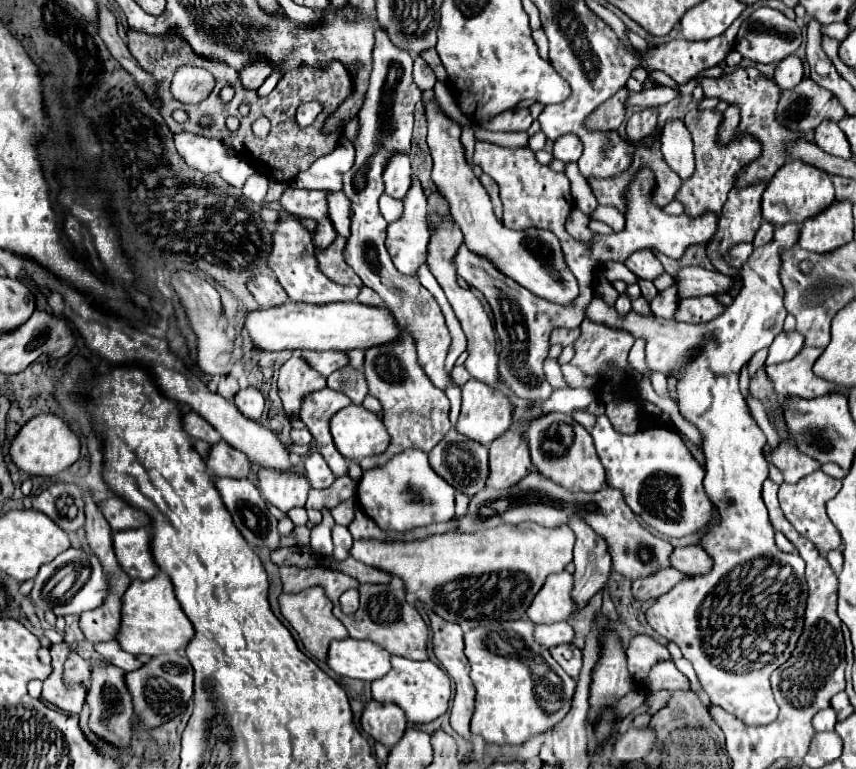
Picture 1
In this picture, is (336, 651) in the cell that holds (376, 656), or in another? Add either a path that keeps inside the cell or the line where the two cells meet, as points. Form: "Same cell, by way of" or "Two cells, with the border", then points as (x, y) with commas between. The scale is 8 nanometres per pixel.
Same cell, by way of (356, 658)

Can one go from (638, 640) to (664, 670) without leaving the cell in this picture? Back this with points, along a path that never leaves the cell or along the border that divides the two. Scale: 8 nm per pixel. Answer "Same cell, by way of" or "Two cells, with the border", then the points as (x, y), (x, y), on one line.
Two cells, with the border (639, 684), (646, 682), (646, 678), (648, 677), (649, 671), (652, 669), (653, 665), (656, 665), (659, 661), (662, 660), (670, 660)

